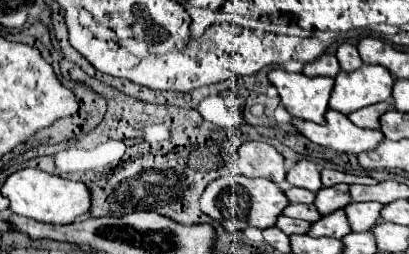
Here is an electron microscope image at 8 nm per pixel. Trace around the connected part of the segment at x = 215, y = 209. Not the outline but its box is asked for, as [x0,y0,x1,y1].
[202,176,290,234]

